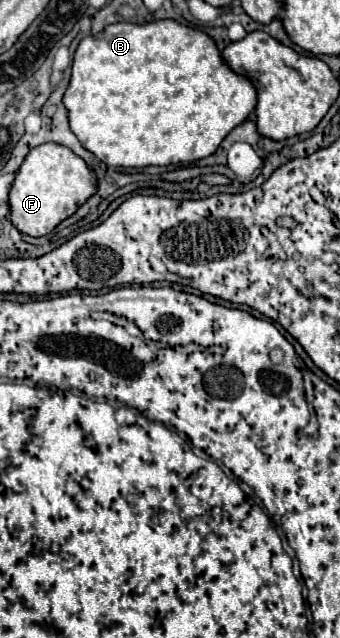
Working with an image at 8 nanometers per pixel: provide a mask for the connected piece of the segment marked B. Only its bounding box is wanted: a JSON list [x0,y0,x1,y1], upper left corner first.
[62,20,256,168]

